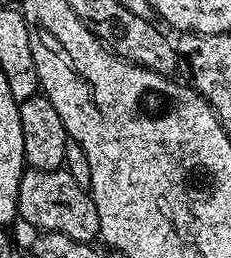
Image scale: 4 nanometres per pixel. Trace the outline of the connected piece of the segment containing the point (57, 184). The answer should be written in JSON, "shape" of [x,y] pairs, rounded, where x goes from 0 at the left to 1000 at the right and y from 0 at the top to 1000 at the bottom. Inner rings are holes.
{"shape":[[[134,651],[100,663],[78,725],[78,837],[113,849],[139,880],[182,899],[255,899],[312,930],[407,938],[429,926],[433,829],[416,829],[407,775],[359,717],[329,709],[281,659],[195,667]]]}

